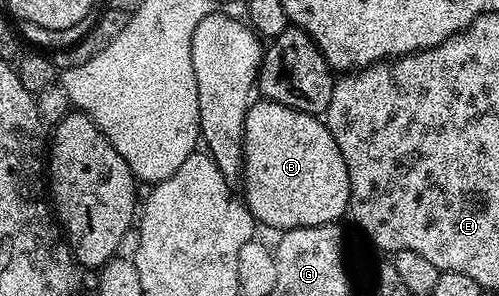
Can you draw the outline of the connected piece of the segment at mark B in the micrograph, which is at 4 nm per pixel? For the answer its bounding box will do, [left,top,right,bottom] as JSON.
[242,100,350,232]

